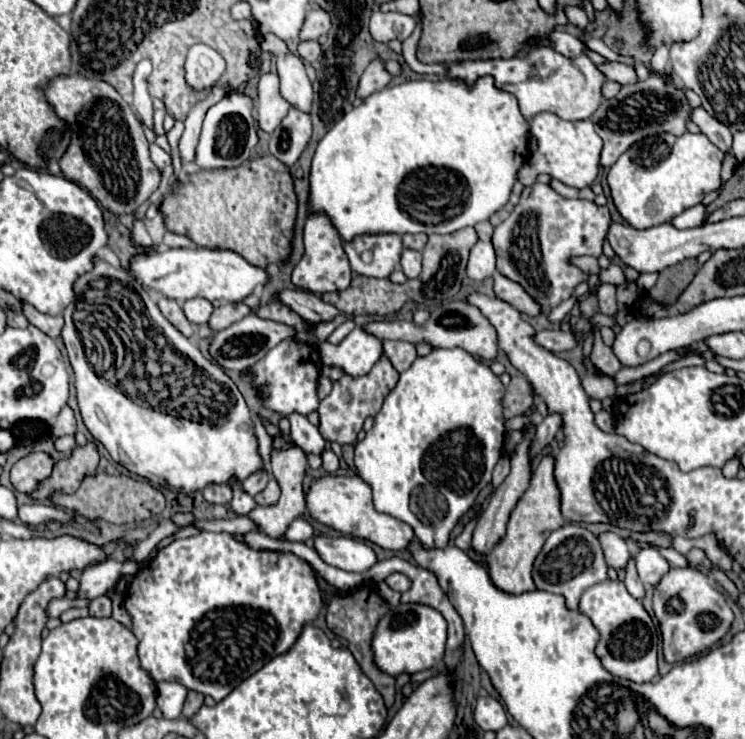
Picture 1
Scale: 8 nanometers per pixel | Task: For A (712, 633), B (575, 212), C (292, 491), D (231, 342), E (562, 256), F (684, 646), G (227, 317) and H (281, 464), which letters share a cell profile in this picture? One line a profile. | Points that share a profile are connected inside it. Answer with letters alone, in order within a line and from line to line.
A F
B E
C H
D
G

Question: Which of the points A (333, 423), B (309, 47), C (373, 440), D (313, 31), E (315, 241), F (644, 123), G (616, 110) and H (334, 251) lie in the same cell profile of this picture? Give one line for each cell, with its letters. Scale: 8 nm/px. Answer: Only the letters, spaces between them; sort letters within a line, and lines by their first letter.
A
B
C
D
E H
F G

